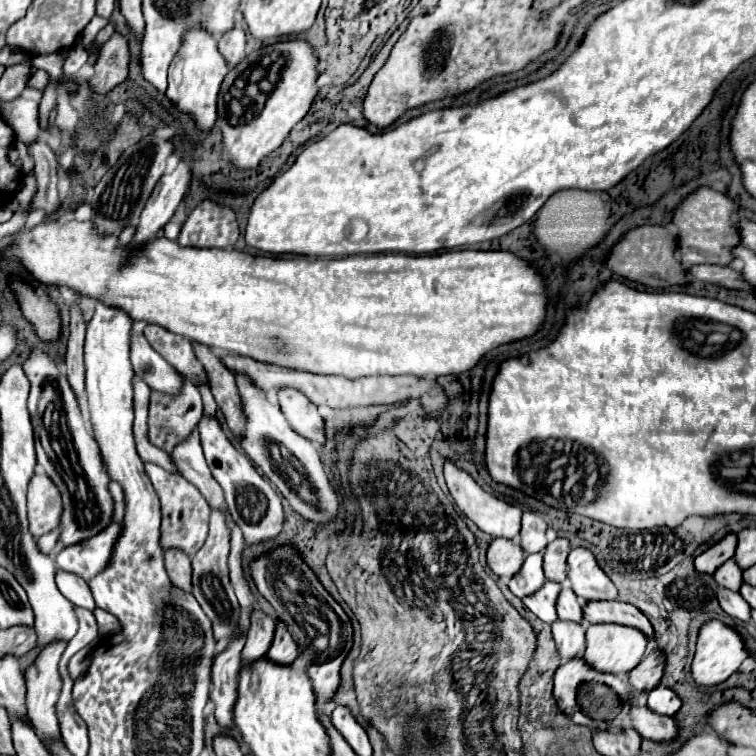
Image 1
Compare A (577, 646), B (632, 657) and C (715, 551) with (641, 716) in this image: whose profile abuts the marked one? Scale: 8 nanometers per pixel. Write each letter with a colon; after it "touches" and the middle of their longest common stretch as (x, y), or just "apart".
A: apart
B: apart
C: apart

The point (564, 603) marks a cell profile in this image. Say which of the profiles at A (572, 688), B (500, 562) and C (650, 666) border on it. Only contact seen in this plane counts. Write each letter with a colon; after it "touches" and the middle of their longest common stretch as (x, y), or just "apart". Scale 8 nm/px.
A: apart
B: apart
C: apart

